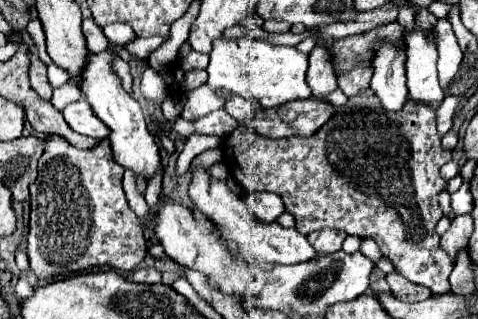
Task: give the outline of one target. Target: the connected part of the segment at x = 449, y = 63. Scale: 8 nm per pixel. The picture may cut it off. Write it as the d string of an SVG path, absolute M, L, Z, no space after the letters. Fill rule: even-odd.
M446 18L438 20L436 24L436 44L438 44L438 72L440 72L440 84L442 88L448 88L452 80L460 72L462 62L462 50L456 42L456 36L452 32L452 26Z

